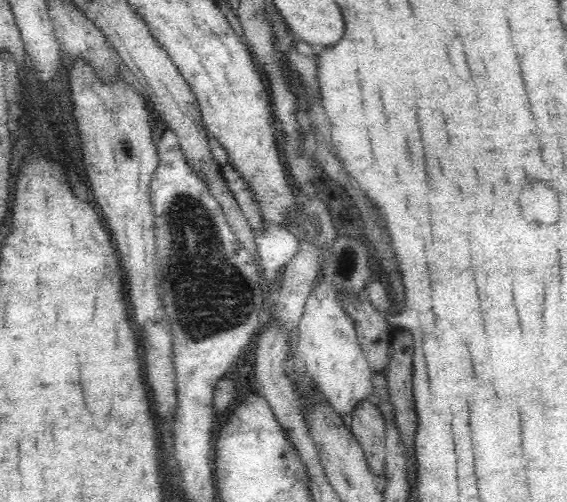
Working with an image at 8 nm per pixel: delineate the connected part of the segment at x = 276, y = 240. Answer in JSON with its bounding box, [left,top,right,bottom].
[254,223,299,286]

